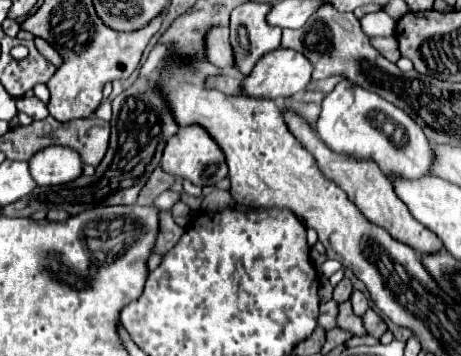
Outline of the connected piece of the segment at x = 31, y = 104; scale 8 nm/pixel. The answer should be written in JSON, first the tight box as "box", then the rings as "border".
{"box":[16,96,48,120],"border":[[[36,96],[16,98],[16,108],[18,108],[18,112],[24,112],[24,114],[32,116],[34,120],[44,120],[48,116],[46,104],[42,100],[38,100]]]}

